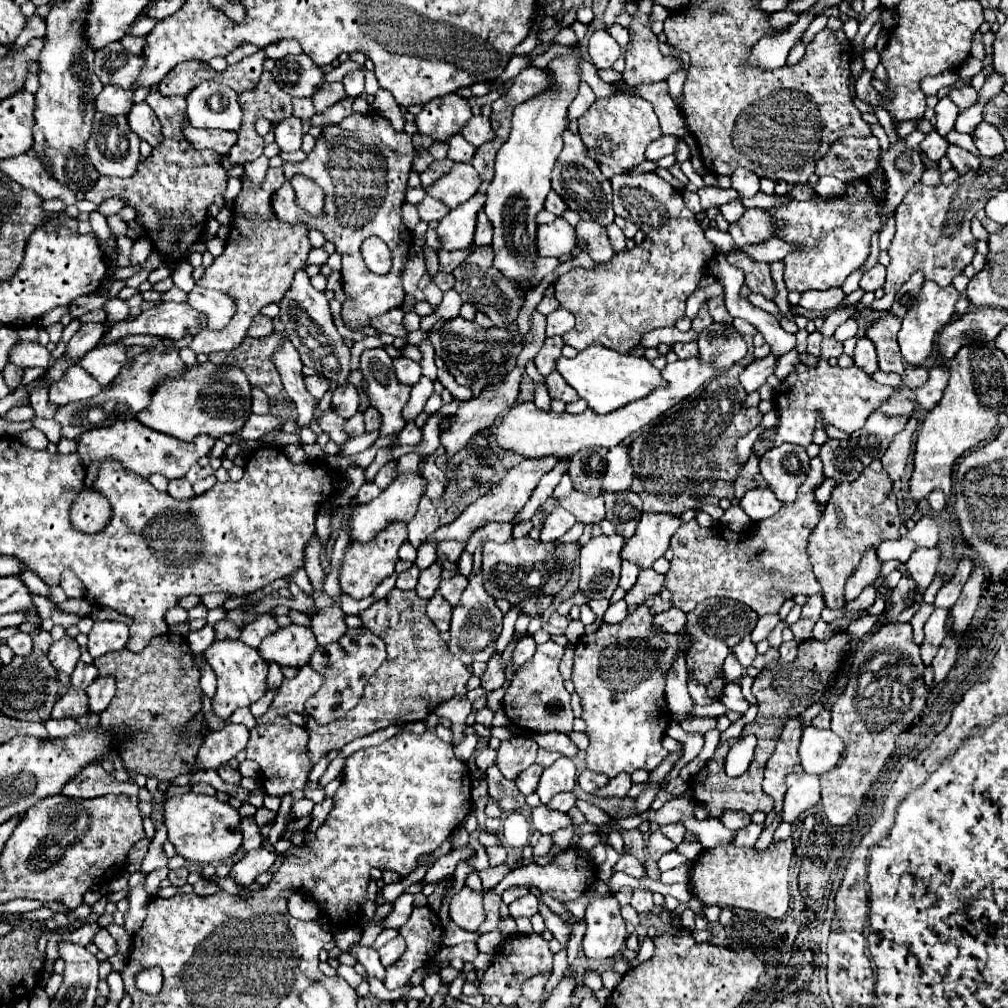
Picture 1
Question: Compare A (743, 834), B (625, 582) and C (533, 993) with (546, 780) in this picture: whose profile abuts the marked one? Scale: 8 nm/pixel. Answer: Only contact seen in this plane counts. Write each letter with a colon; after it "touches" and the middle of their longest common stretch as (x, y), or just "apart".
A: apart
B: apart
C: apart

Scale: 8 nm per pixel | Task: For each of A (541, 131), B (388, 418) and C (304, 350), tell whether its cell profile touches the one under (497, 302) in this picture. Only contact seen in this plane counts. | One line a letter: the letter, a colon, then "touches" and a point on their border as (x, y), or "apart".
A: touches (502, 273)
B: apart
C: apart

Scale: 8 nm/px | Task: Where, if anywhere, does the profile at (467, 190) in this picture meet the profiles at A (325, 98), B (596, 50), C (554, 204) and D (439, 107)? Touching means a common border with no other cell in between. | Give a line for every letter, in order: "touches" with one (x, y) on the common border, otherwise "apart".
A: apart
B: apart
C: apart
D: apart

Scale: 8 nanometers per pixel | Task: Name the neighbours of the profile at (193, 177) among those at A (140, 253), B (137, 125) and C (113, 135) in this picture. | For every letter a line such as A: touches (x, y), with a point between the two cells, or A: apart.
A: touches (148, 240)
B: touches (158, 120)
C: touches (121, 176)

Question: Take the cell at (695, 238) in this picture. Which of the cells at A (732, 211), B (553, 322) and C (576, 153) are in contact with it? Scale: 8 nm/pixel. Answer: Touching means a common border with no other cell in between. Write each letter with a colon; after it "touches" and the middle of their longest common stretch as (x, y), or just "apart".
A: apart
B: touches (574, 318)
C: touches (611, 198)

